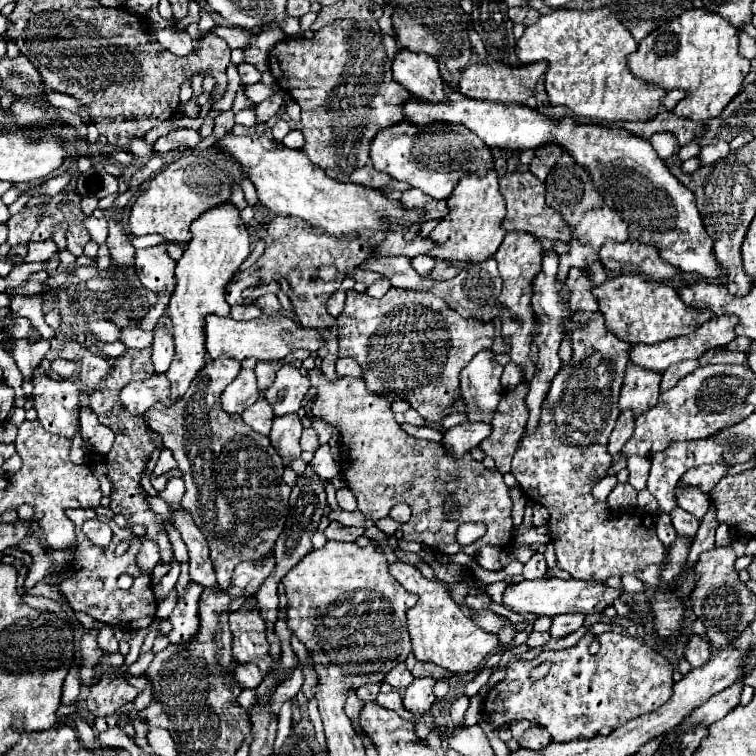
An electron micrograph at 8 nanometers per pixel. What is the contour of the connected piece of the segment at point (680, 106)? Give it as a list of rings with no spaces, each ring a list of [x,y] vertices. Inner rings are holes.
[[[690,10],[678,16],[676,22],[648,34],[638,50],[628,56],[628,68],[636,78],[664,88],[664,92],[686,92],[686,98],[674,106],[674,116],[692,122],[708,122],[738,94],[750,70],[750,60],[738,54],[738,30],[724,18],[718,18],[718,14],[710,14],[708,10]]]

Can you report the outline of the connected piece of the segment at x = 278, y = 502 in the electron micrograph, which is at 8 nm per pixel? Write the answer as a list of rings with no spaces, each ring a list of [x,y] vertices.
[[[216,358],[196,374],[190,390],[180,402],[170,408],[158,402],[142,414],[146,422],[162,434],[164,446],[172,450],[172,456],[178,462],[178,470],[182,472],[182,480],[186,484],[182,506],[194,514],[194,522],[198,522],[202,534],[206,534],[210,560],[216,572],[216,590],[226,590],[230,586],[232,570],[238,560],[260,562],[274,556],[274,544],[284,530],[284,520],[290,510],[290,486],[282,480],[284,464],[278,452],[272,448],[270,438],[254,432],[238,414],[226,414],[220,408],[220,394],[226,384],[236,378],[238,372],[240,362],[234,362],[234,358]]]

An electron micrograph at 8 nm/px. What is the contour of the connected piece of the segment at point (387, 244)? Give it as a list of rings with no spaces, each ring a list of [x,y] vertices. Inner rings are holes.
[[[228,134],[224,140],[216,144],[224,152],[228,152],[232,158],[236,158],[242,164],[242,172],[252,180],[252,184],[258,190],[258,200],[270,208],[274,214],[282,216],[296,216],[308,222],[314,228],[322,228],[334,238],[346,236],[346,234],[360,234],[364,230],[384,230],[386,238],[372,248],[374,256],[420,256],[430,254],[436,244],[418,232],[414,240],[406,240],[408,226],[406,224],[392,224],[392,220],[406,220],[406,222],[418,222],[420,216],[424,216],[424,210],[412,210],[404,208],[396,200],[388,200],[380,190],[358,186],[358,184],[342,184],[338,180],[326,178],[320,166],[314,166],[306,154],[298,150],[290,150],[286,146],[276,146],[274,140],[266,136],[234,136]]]

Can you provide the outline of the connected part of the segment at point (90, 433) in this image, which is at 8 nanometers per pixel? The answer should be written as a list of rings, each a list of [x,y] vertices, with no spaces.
[[[82,408],[80,412],[80,426],[82,426],[82,438],[86,442],[88,450],[94,450],[96,454],[110,452],[110,446],[114,442],[114,434],[110,428],[102,426],[96,418],[96,414],[88,408]]]

